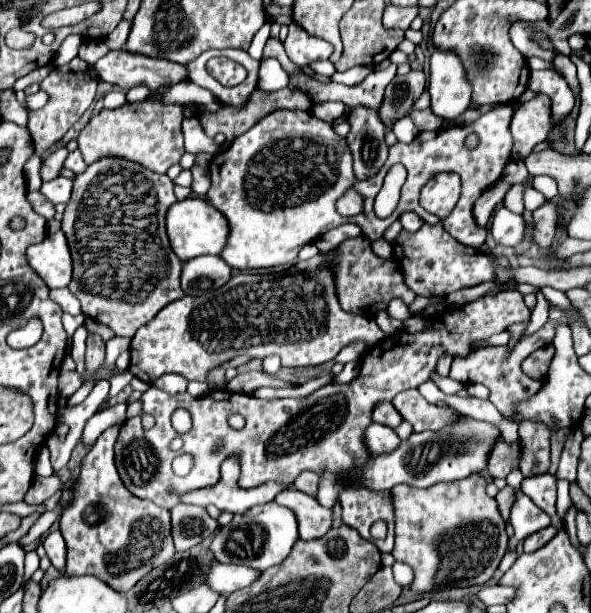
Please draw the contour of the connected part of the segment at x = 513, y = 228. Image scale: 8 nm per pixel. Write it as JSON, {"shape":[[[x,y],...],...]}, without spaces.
{"shape":[[[499,208],[493,214],[491,236],[497,244],[517,246],[523,240],[523,232],[525,232],[525,222],[519,214],[509,212],[507,208]]]}

